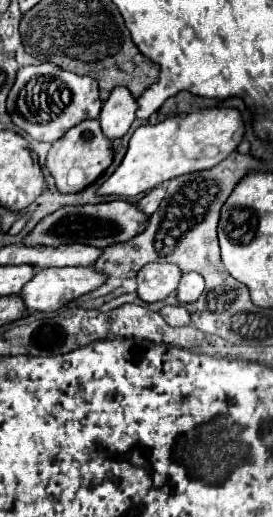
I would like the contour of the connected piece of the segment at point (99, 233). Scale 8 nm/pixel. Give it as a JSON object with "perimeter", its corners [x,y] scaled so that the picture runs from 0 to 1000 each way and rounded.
{"perimeter":[[[399,389],[399,393],[363,393],[363,397],[297,397],[297,400],[223,400],[201,412],[172,416],[99,458],[92,474],[179,474],[179,478],[216,478],[245,470],[304,470],[304,474],[341,474],[363,482],[407,478],[421,470],[473,466],[480,458],[524,451],[538,439],[538,416],[509,404],[495,393],[465,389]]]}

